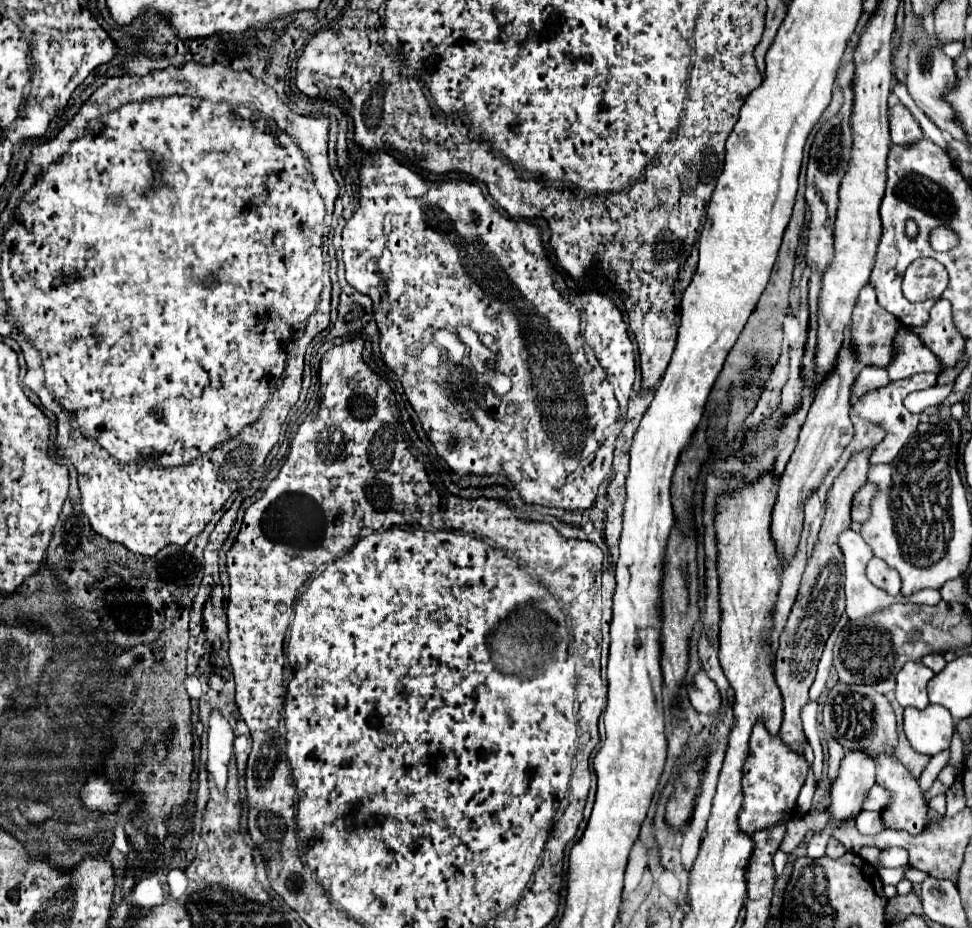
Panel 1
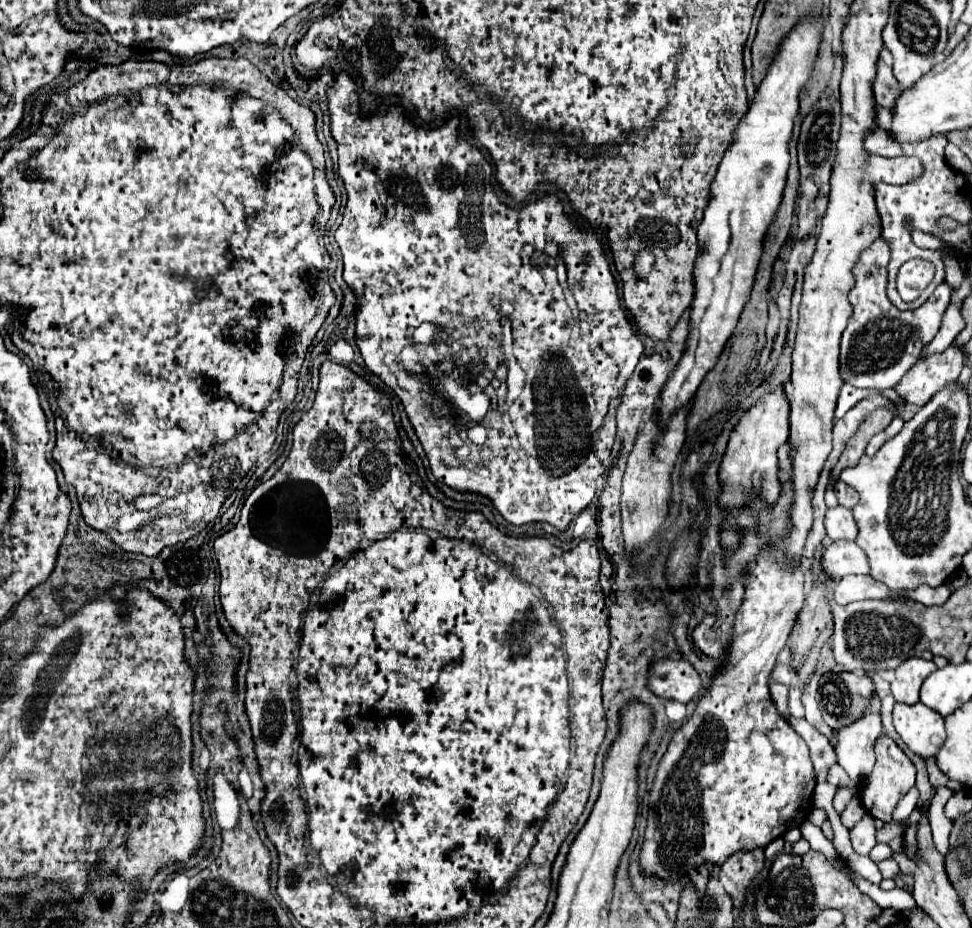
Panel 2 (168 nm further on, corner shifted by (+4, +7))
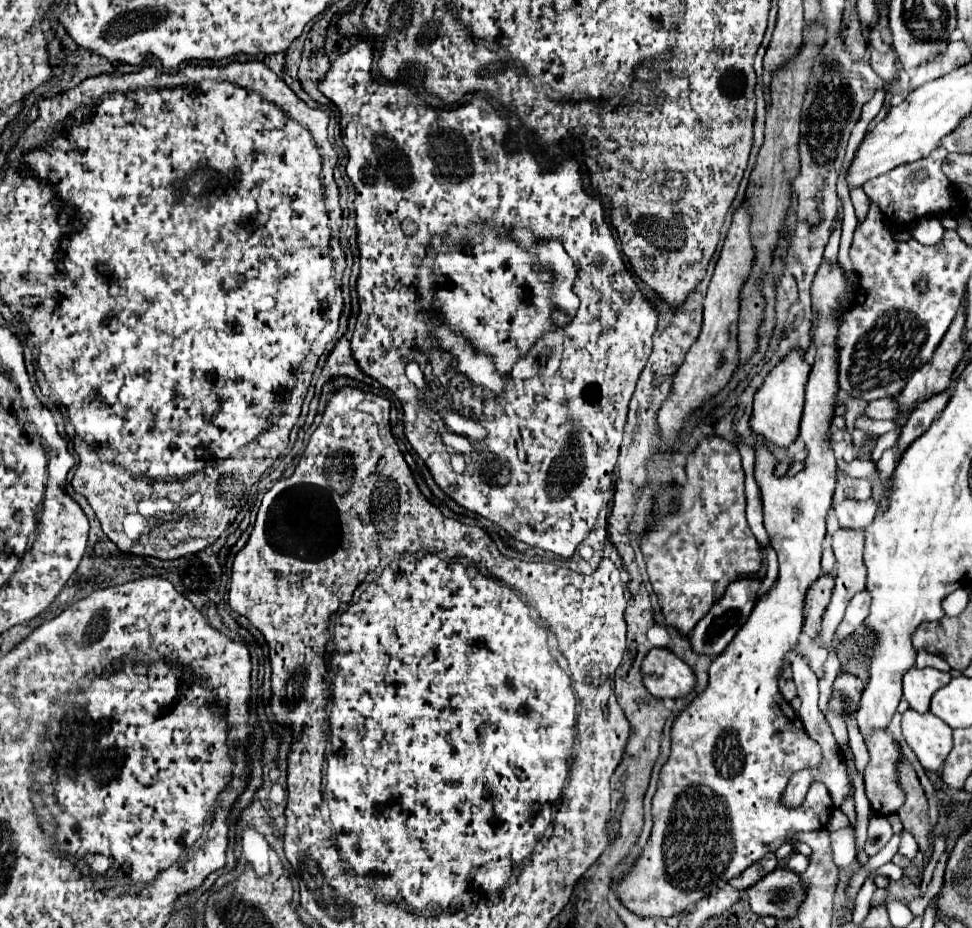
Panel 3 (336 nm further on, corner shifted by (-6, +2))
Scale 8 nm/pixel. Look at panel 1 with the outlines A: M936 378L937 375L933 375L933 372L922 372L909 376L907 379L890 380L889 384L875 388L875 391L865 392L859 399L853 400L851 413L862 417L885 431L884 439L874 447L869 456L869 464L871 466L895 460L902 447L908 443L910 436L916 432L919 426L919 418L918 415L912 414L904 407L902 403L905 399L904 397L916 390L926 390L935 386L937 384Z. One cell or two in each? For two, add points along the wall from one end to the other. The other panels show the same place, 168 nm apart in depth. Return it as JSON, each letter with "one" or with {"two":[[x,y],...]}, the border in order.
{"A":"one"}

